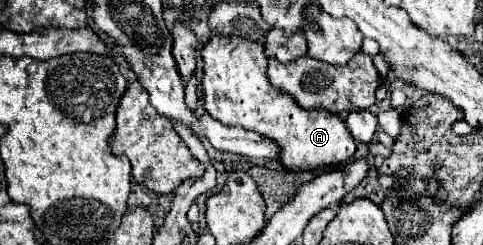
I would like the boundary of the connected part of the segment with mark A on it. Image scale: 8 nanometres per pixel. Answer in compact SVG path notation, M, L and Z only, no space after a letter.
M212 32L200 56L204 60L202 88L206 112L226 126L242 126L276 140L282 146L282 164L286 168L312 170L326 164L340 164L354 156L356 142L340 116L328 110L304 110L292 96L272 88L266 76L268 58L264 44Z

